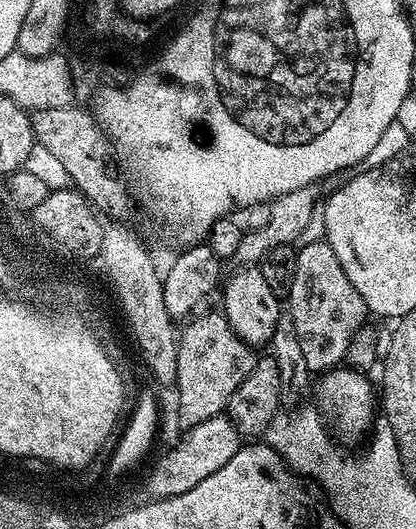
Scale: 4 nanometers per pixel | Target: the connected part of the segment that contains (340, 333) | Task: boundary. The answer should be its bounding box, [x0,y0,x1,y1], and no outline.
[288,239,368,374]

